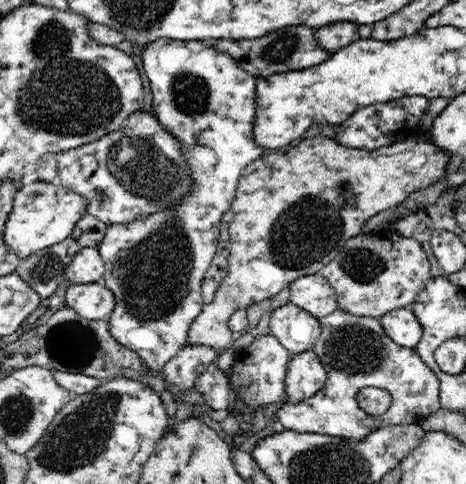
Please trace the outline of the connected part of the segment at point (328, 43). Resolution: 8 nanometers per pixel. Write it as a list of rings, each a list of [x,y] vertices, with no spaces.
[[[351,21],[334,22],[332,25],[327,25],[324,29],[314,32],[317,45],[321,49],[329,51],[329,54],[333,54],[336,50],[341,50],[360,40],[359,27]]]

